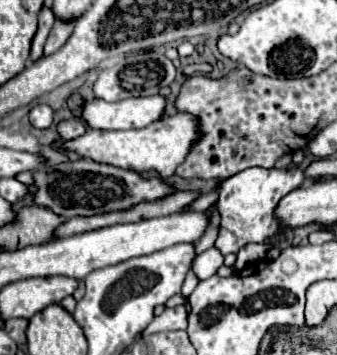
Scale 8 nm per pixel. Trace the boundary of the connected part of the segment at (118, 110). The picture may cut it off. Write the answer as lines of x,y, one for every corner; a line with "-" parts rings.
136,97
116,103
104,99
86,99
82,103
82,121
92,129
136,129
160,119
164,111
164,97

